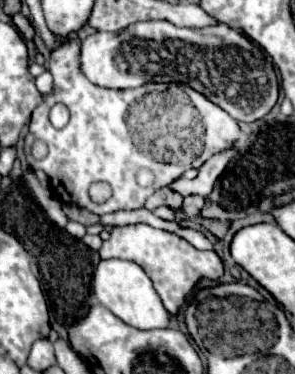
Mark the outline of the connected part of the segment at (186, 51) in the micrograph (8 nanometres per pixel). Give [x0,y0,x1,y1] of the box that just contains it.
[81,21,279,123]

